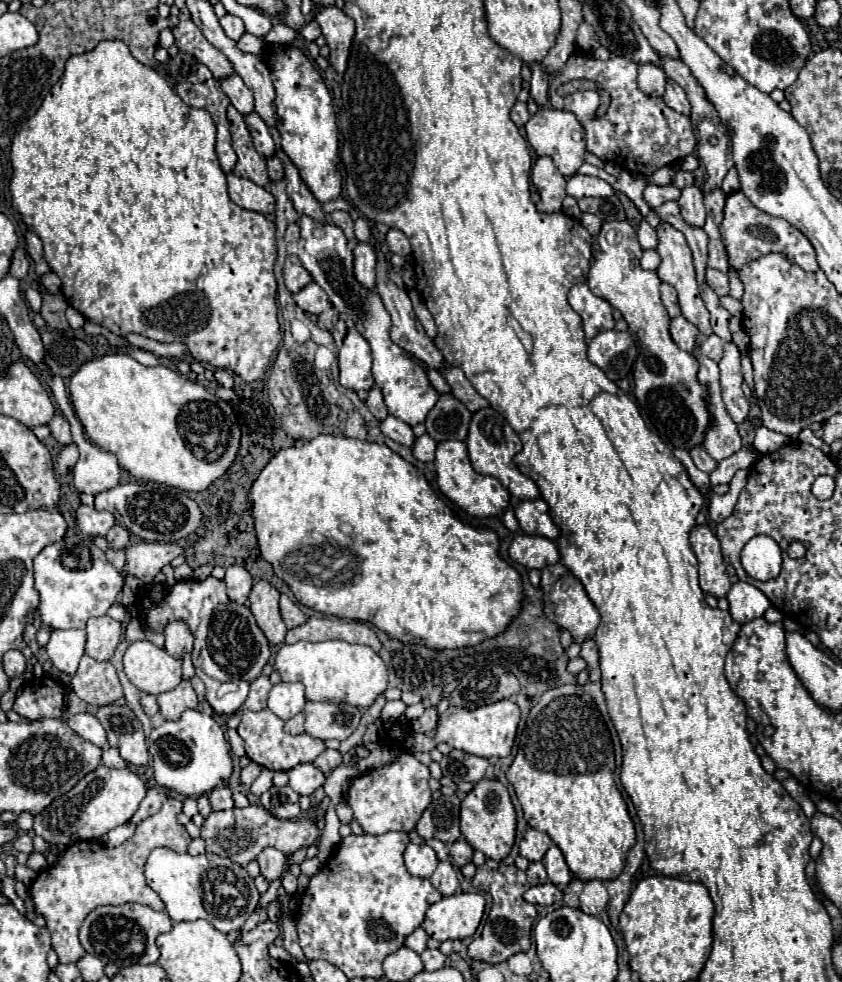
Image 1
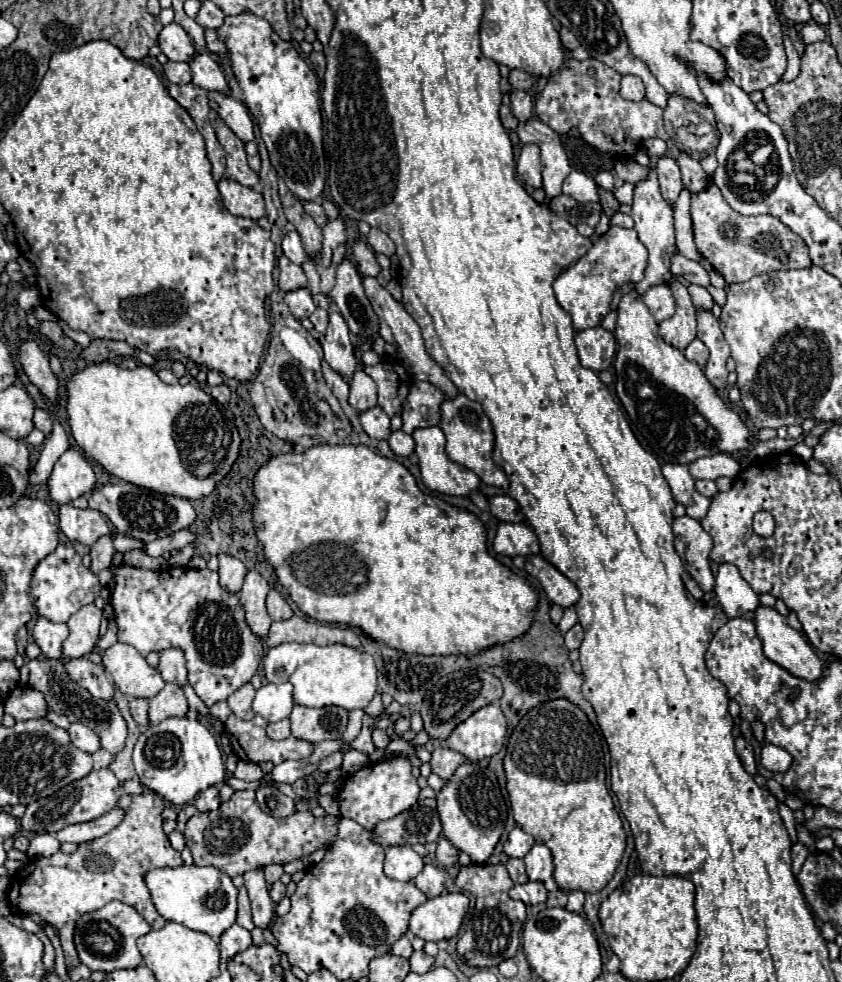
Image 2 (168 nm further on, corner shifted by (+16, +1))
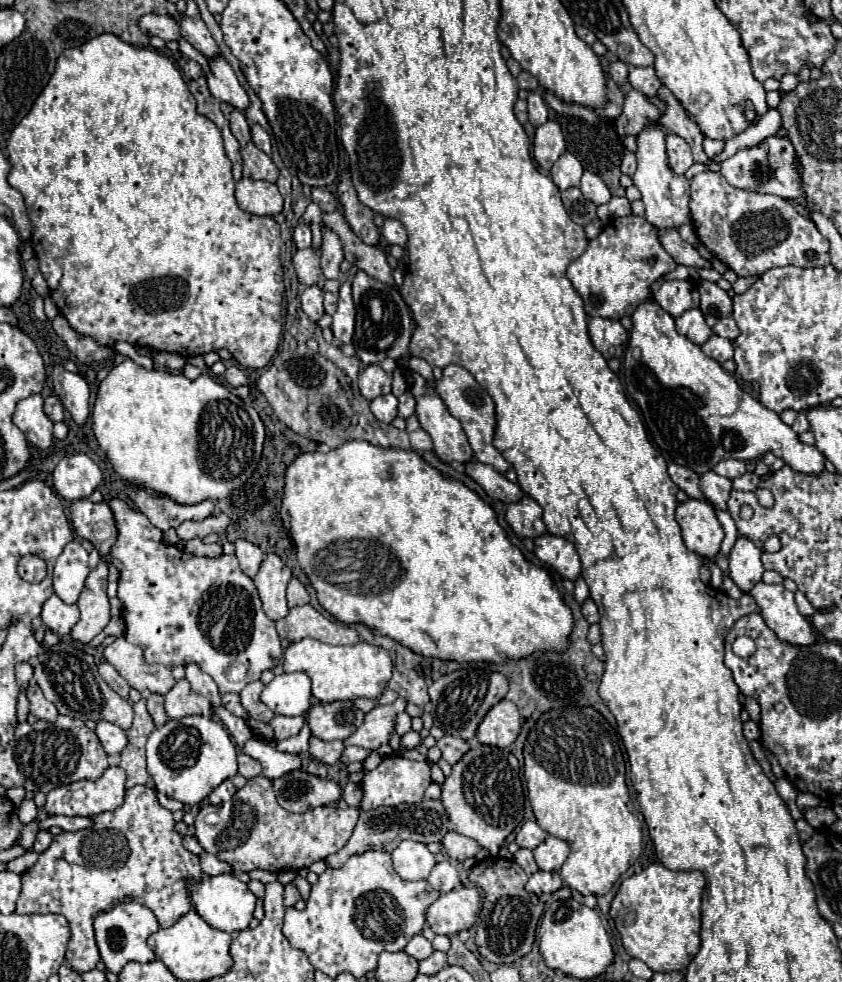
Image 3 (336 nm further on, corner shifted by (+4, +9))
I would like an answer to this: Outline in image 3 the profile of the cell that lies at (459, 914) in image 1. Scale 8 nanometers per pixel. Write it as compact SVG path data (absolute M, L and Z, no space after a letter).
M458 886L446 894L440 894L440 898L428 908L426 922L436 934L458 934L476 922L480 908L480 892L476 888Z

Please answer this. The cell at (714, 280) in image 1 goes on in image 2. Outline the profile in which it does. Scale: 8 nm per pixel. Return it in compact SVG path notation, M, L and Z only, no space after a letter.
M678 252L672 254L672 258L670 258L670 272L672 272L672 276L682 276L682 278L686 278L690 284L710 286L708 272L706 272L698 262L688 260L688 258L680 256Z

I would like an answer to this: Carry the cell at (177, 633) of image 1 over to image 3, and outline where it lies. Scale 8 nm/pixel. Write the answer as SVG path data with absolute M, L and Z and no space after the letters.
M188 664L188 666L186 666L186 680L190 682L192 690L198 692L198 694L202 694L202 696L206 696L212 706L218 706L218 704L220 704L218 686L214 684L214 680L212 680L208 674L204 674L204 672L200 670L200 666Z

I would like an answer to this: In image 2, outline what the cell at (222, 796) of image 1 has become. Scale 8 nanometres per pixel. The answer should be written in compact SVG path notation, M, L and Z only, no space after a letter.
M212 786L204 792L200 792L194 800L194 806L200 810L200 812L210 812L210 810L218 810L220 806L220 796L218 796L218 788Z

